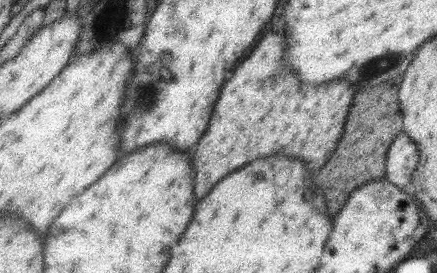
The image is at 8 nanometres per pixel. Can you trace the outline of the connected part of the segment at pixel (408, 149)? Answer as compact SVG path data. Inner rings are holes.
M404 132L394 136L386 150L385 179L406 193L412 193L410 176L418 162L418 147Z

